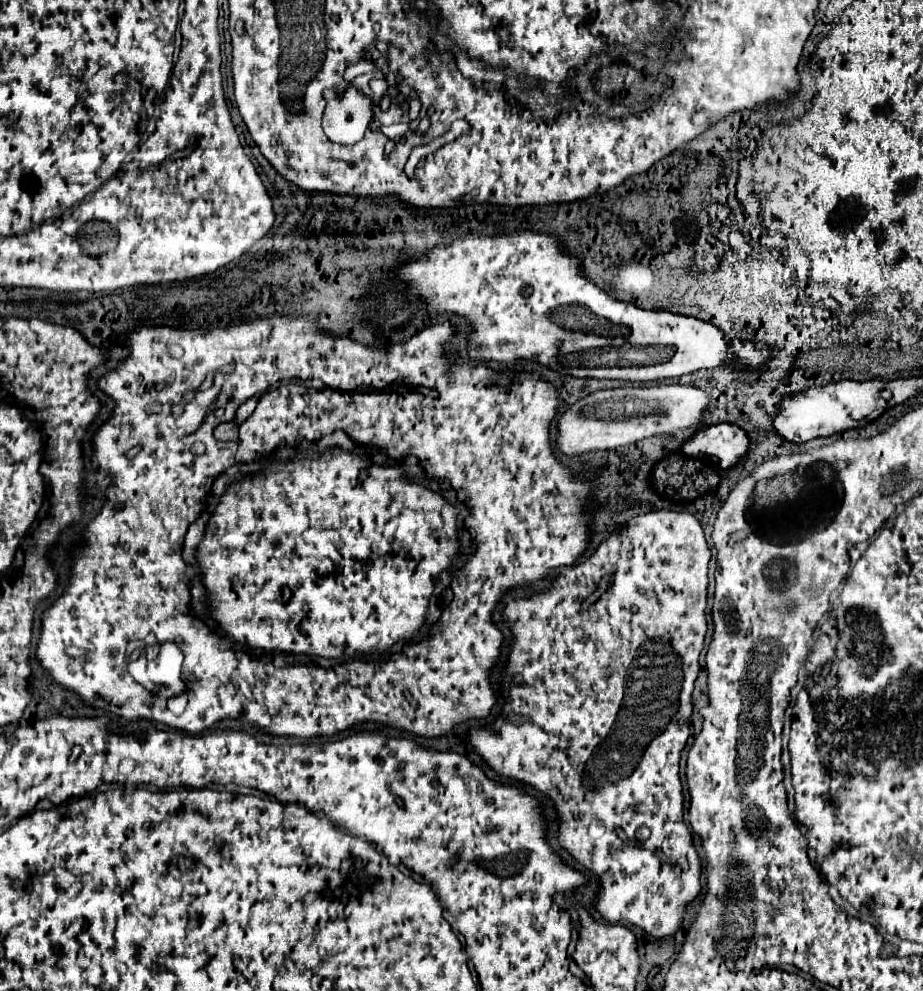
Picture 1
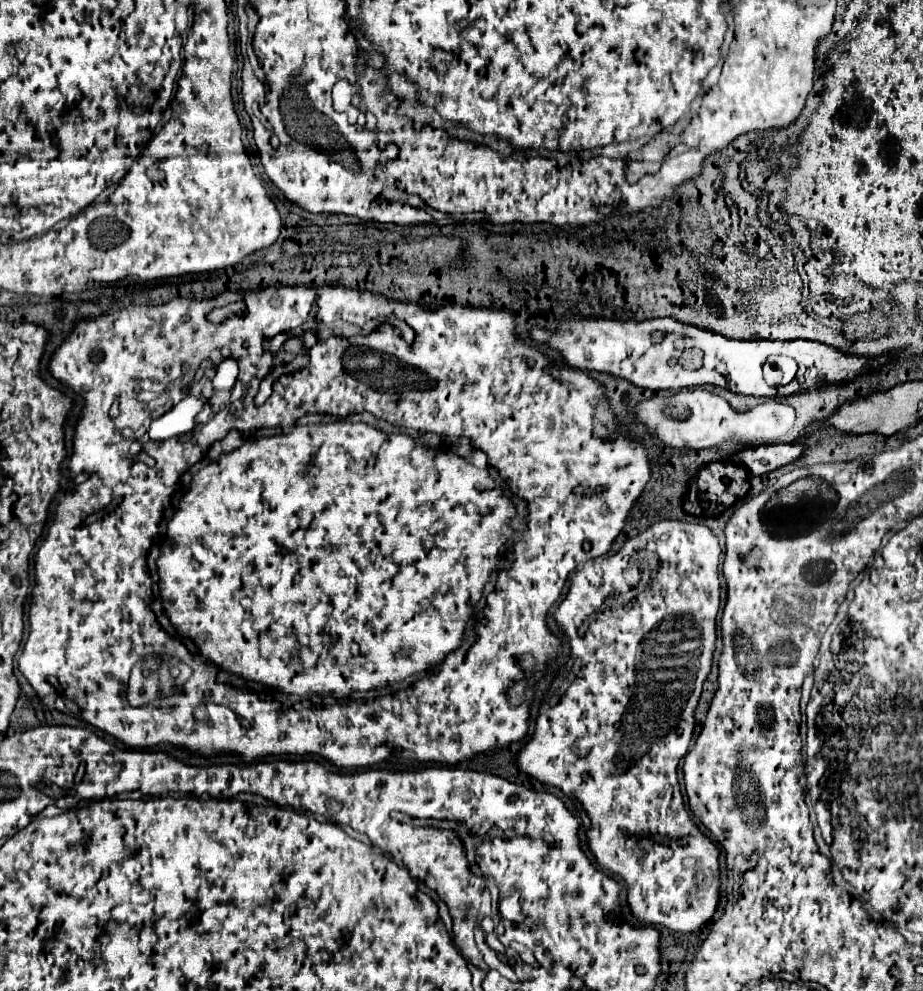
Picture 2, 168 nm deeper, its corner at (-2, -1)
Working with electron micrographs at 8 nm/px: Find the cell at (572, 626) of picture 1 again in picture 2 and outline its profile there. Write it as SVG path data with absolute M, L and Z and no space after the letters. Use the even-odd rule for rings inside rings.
M663 520L663 522L657 522L655 526L651 526L649 530L645 530L643 532L643 548L647 548L647 550L651 550L659 556L661 570L653 576L653 582L651 582L649 590L641 592L629 604L611 604L613 598L627 592L627 590L619 590L619 588L629 584L629 582L625 582L625 576L619 576L619 578L623 578L621 584L613 584L611 592L599 592L599 590L589 592L591 584L595 584L595 588L597 588L599 572L593 572L591 564L585 564L583 570L575 572L575 576L571 580L571 588L569 588L565 600L559 604L557 614L555 614L555 620L557 620L559 628L565 632L565 636L571 642L571 658L565 664L567 670L561 672L553 680L553 684L551 684L551 688L549 688L549 692L547 692L547 696L545 696L545 700L539 708L541 714L539 714L537 724L535 724L535 734L523 746L523 750L519 752L517 764L521 766L523 772L531 774L533 778L537 778L541 782L547 782L551 786L561 788L567 796L575 796L583 804L583 808L589 816L591 828L595 832L595 836L587 836L589 848L595 854L597 864L601 868L611 870L613 874L621 876L627 882L627 886L629 886L627 902L629 902L631 912L639 920L649 922L649 924L659 924L659 926L665 926L665 928L675 930L675 932L693 932L693 930L701 928L703 924L711 922L711 918L717 910L717 904L719 904L719 886L721 886L719 848L699 830L699 826L691 820L689 812L685 810L683 796L681 796L681 790L679 790L679 780L677 780L677 766L679 766L679 760L689 750L693 730L695 730L695 708L697 708L697 702L699 702L699 696L701 696L701 690L703 690L703 682L707 680L707 676L711 672L711 666L713 666L713 652L715 652L715 640L717 640L715 618L717 618L719 602L721 602L721 586L719 586L719 574L717 574L721 548L719 548L719 540L713 536L713 532L707 526L679 522L679 520ZM579 620L581 620L581 624L585 624L585 622L589 622L589 624L583 630L579 630ZM673 842L679 842L679 844L673 844ZM661 846L667 846L667 848L661 848ZM675 846L679 846L679 848L675 848Z

